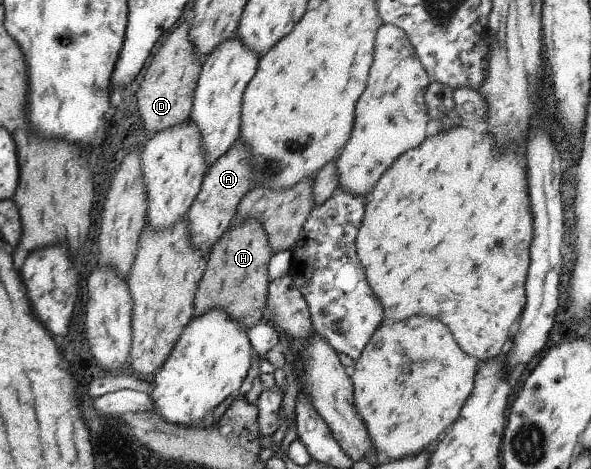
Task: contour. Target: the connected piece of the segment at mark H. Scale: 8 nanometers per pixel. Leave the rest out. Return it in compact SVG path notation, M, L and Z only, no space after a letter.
M246 217L241 221L235 219L208 251L206 266L193 298L193 316L201 315L205 310L218 307L226 311L231 319L238 321L247 331L254 324L261 322L268 284L266 267L272 256L261 222L254 217Z

